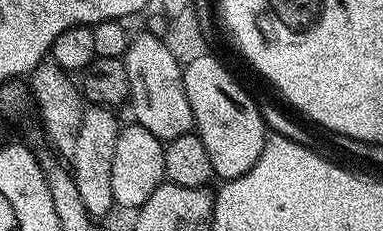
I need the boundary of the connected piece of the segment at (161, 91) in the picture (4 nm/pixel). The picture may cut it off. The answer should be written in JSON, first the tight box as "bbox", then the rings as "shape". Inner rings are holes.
{"bbox":[121,34,194,141],"shape":[[[135,34],[121,61],[128,73],[128,107],[134,110],[133,122],[163,141],[191,134],[194,131],[194,118],[192,105],[188,105],[188,93],[184,93],[183,64],[178,63],[172,55],[165,38],[161,34]]]}

